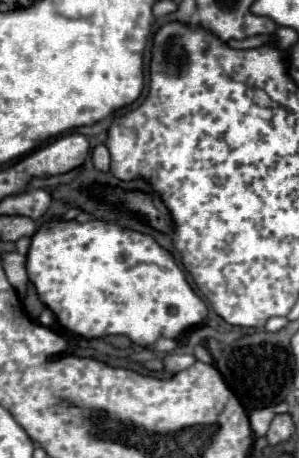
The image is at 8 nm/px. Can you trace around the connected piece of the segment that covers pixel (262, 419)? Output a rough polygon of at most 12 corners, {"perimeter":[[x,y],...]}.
{"perimeter":[[272,409],[250,413],[256,437],[264,437],[274,419]]}

